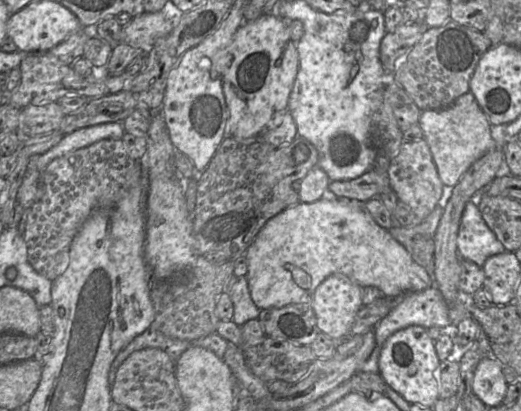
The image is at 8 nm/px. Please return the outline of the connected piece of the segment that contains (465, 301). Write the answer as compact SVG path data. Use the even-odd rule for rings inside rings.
M433 286L429 289L423 290L421 292L409 292L406 293L403 296L398 296L396 298L391 298L391 299L397 299L396 305L392 309L392 311L383 319L381 320L374 328L375 336L376 336L376 346L368 358L368 360L362 365L361 370L363 372L368 372L368 373L379 373L379 356L382 347L384 346L386 340L395 332L407 328L409 326L421 326L426 329L429 329L431 327L438 327L438 328L443 328L447 329L446 333L450 333L451 336L453 335L455 337L455 328L458 326L458 324L465 318L471 316L470 311L469 311L469 303L472 303L472 296L469 297L467 295L462 294L461 299L458 299L456 303L447 303L446 300L444 299L442 293L440 290Z

